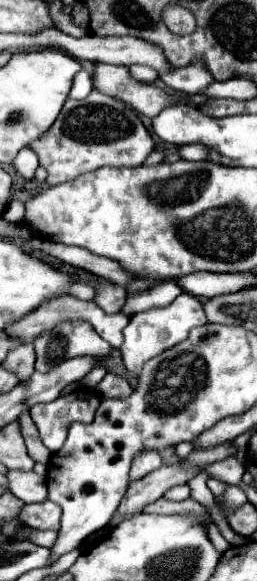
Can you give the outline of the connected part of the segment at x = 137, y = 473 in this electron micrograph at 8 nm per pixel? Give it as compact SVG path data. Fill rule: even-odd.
M146 450L142 452L134 462L132 462L132 470L130 470L130 478L132 480L140 480L144 478L146 474L158 470L162 466L162 458L158 452L152 452L152 450Z

